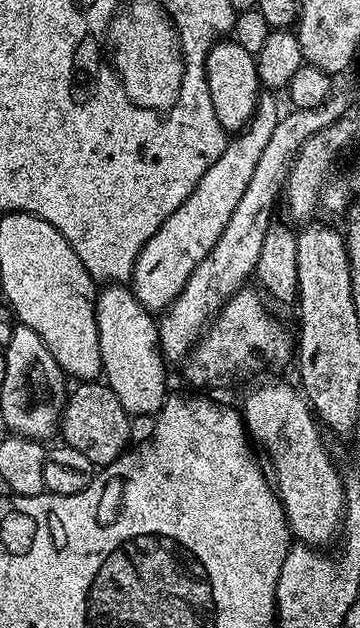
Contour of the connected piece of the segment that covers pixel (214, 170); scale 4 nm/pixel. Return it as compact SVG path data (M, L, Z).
M261 94L256 100L256 108L247 127L229 138L222 157L218 157L218 161L214 161L214 165L210 165L210 169L202 173L202 181L198 181L190 197L186 197L186 201L182 201L182 205L166 221L162 221L158 233L154 233L154 237L150 237L146 245L142 245L134 261L130 290L147 311L167 311L178 293L182 293L186 281L190 281L190 273L194 273L194 269L208 256L210 249L218 245L218 237L222 237L226 221L230 221L234 209L238 209L238 201L242 201L242 193L246 193L246 185L250 185L254 168L274 134L274 125L278 125L280 120L282 108L276 104L276 99L275 94Z

